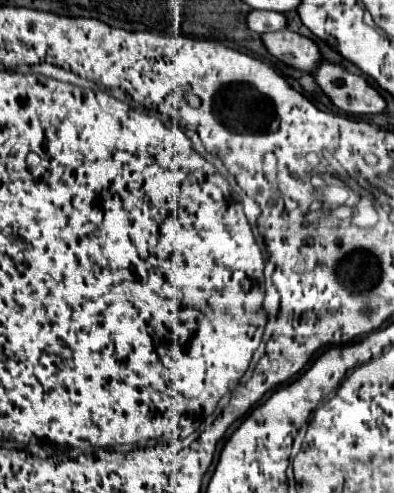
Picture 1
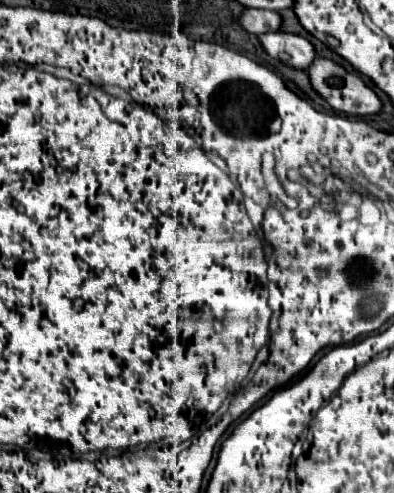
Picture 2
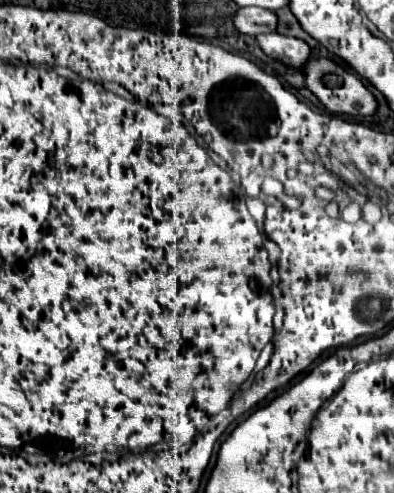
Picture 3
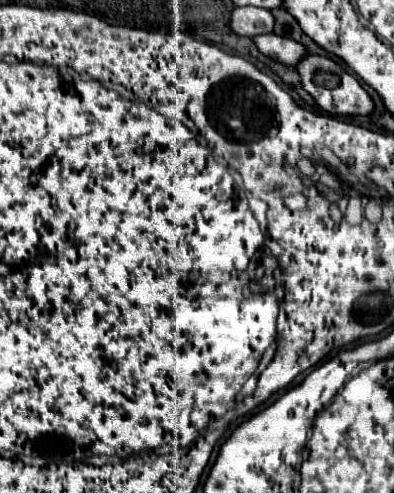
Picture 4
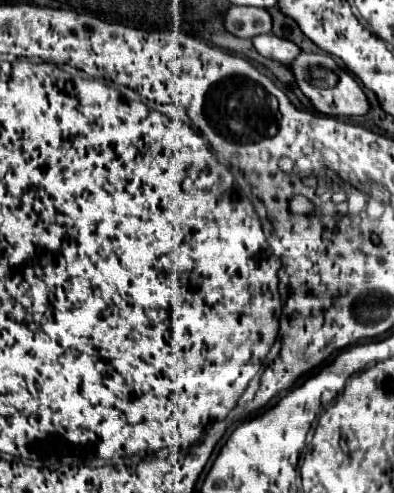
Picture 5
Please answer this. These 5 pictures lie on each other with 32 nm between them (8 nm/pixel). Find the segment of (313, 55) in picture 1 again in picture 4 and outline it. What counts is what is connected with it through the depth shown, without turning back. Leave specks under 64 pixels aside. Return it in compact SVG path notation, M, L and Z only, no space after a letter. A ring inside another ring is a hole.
M260 34L254 38L254 44L264 56L278 60L286 66L296 66L298 60L306 54L306 48L302 44L276 34Z

